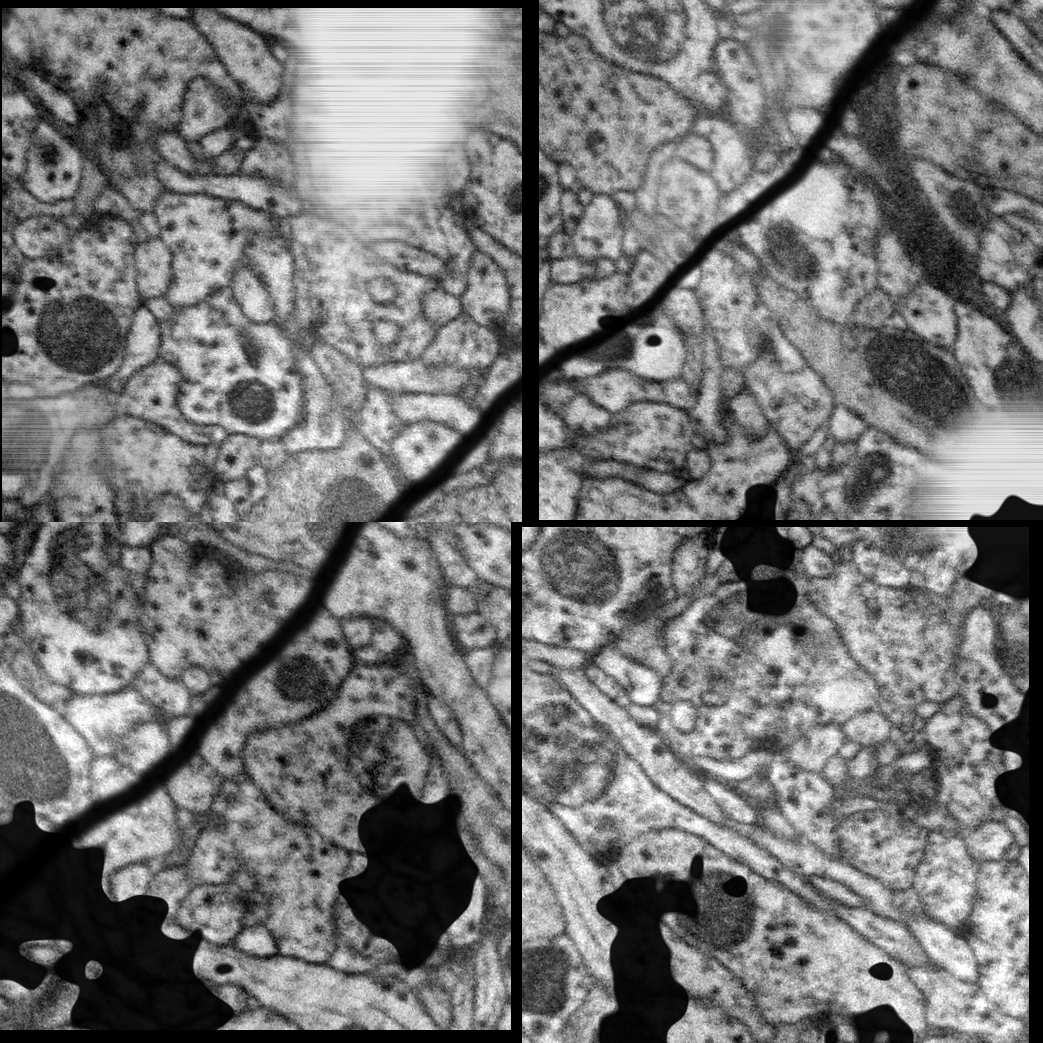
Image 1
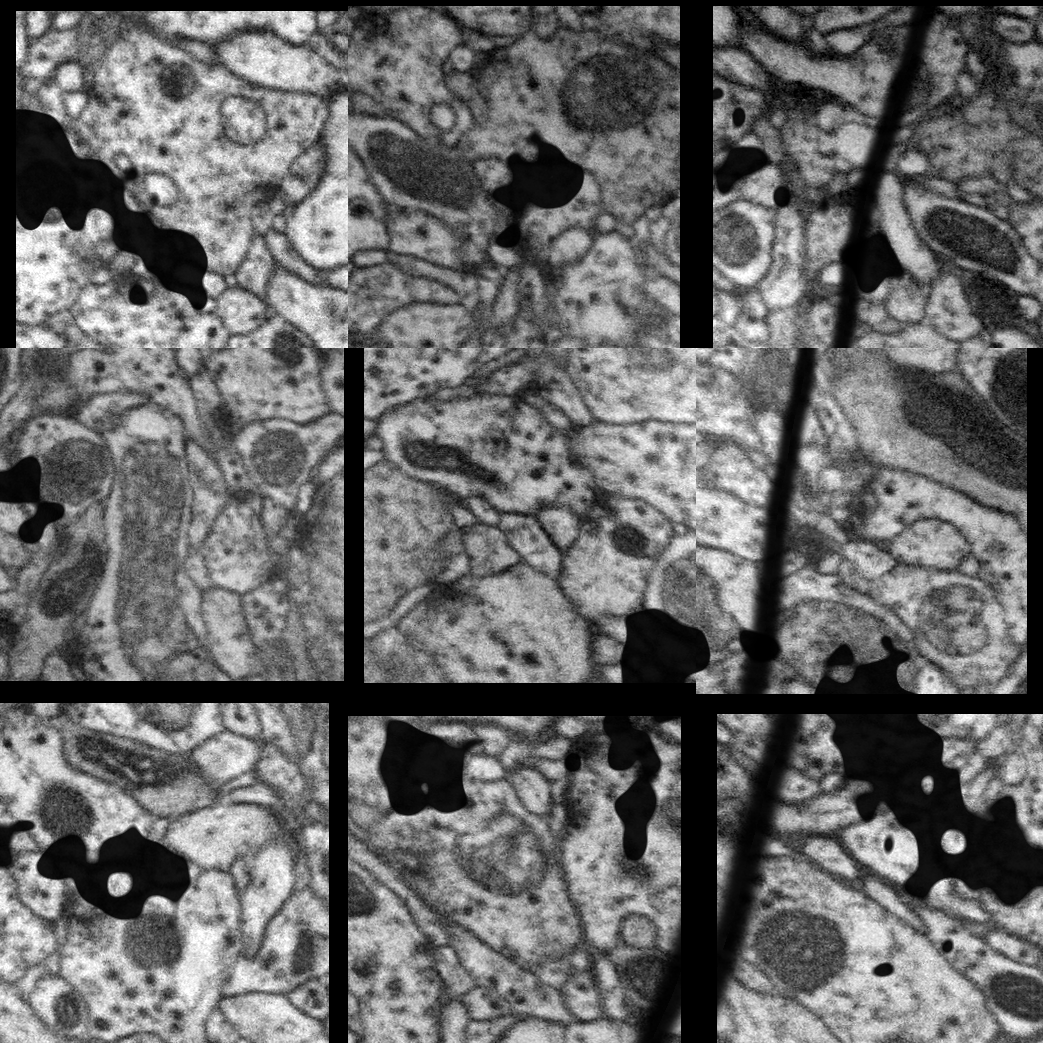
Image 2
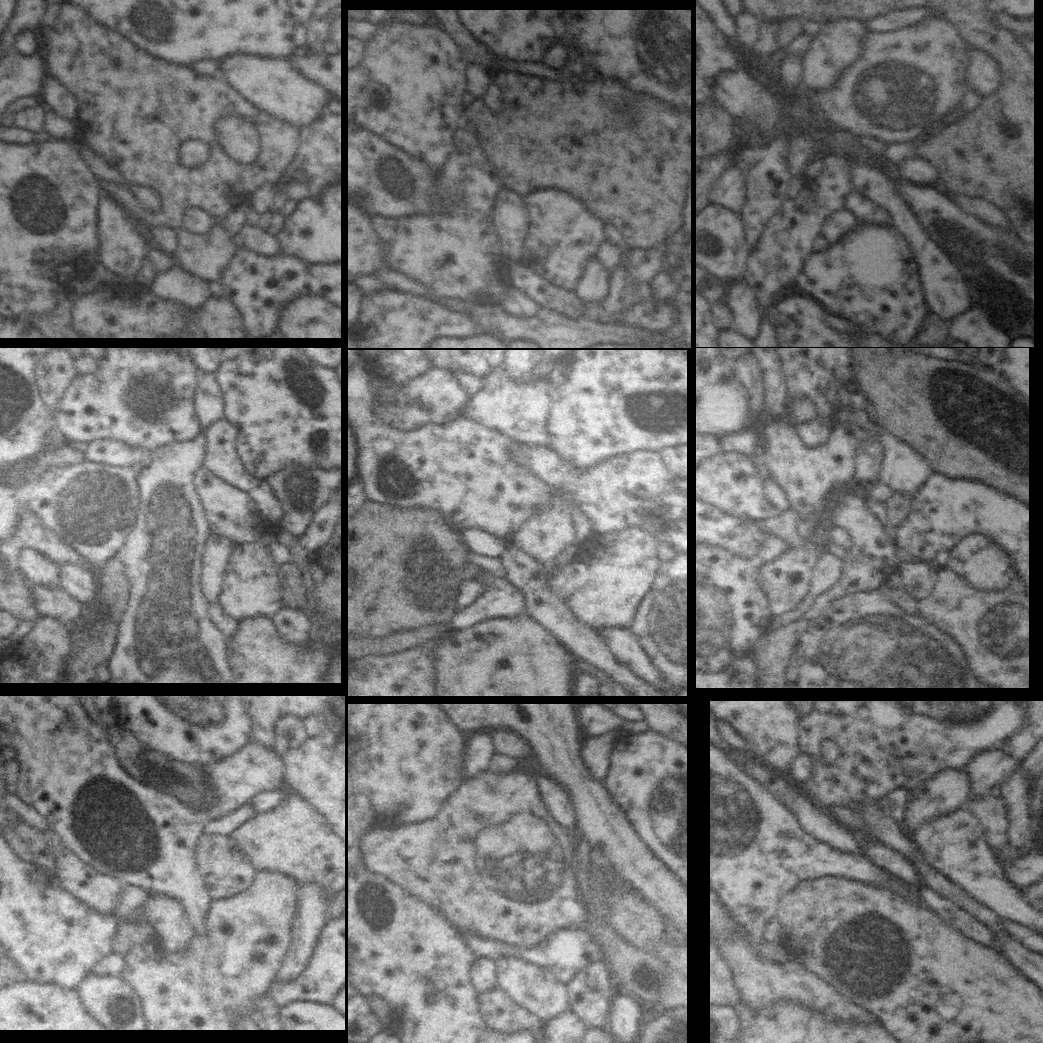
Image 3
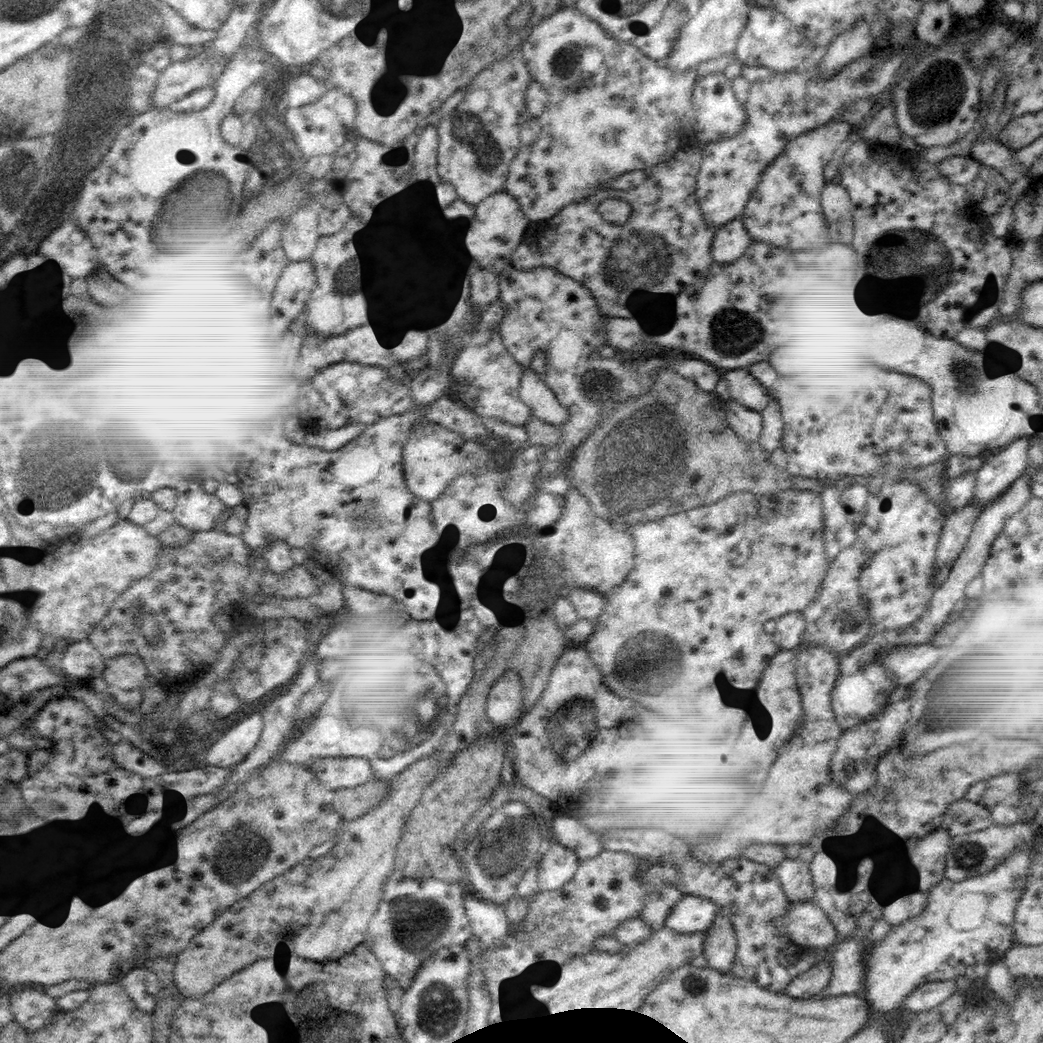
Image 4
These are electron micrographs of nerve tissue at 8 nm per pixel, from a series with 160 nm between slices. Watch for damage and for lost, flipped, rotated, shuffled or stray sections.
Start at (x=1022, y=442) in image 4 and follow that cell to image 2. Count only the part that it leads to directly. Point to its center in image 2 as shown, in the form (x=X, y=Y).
(x=9, y=516)

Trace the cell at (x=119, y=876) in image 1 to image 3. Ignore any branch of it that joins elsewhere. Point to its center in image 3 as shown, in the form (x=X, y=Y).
(x=308, y=922)

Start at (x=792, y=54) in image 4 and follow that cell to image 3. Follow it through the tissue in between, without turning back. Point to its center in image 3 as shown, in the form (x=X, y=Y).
(x=238, y=139)

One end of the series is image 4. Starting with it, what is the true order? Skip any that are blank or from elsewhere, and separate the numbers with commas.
4, 1, 3, 2

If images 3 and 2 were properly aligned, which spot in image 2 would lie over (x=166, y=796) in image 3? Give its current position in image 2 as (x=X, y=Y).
(x=121, y=785)

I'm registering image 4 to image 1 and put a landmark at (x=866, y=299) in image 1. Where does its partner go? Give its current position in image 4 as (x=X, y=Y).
(x=117, y=258)

